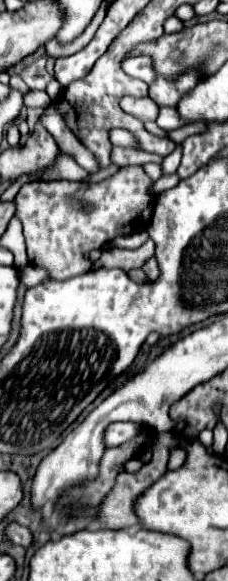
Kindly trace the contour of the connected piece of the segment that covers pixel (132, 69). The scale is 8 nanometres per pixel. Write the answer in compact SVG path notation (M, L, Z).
M145 55L125 59L125 61L121 63L121 69L123 69L129 77L137 77L137 79L141 79L141 81L145 81L145 83L151 83L151 81L153 81L153 75L155 75L153 65L149 63L149 57L145 57Z

